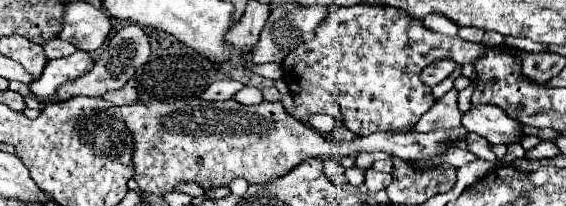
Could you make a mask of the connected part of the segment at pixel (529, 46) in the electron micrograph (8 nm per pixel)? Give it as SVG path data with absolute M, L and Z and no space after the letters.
M506 36L504 40L504 45L507 45L509 47L519 48L521 50L524 50L527 52L534 52L534 53L548 51L546 44L536 43L528 38Z

